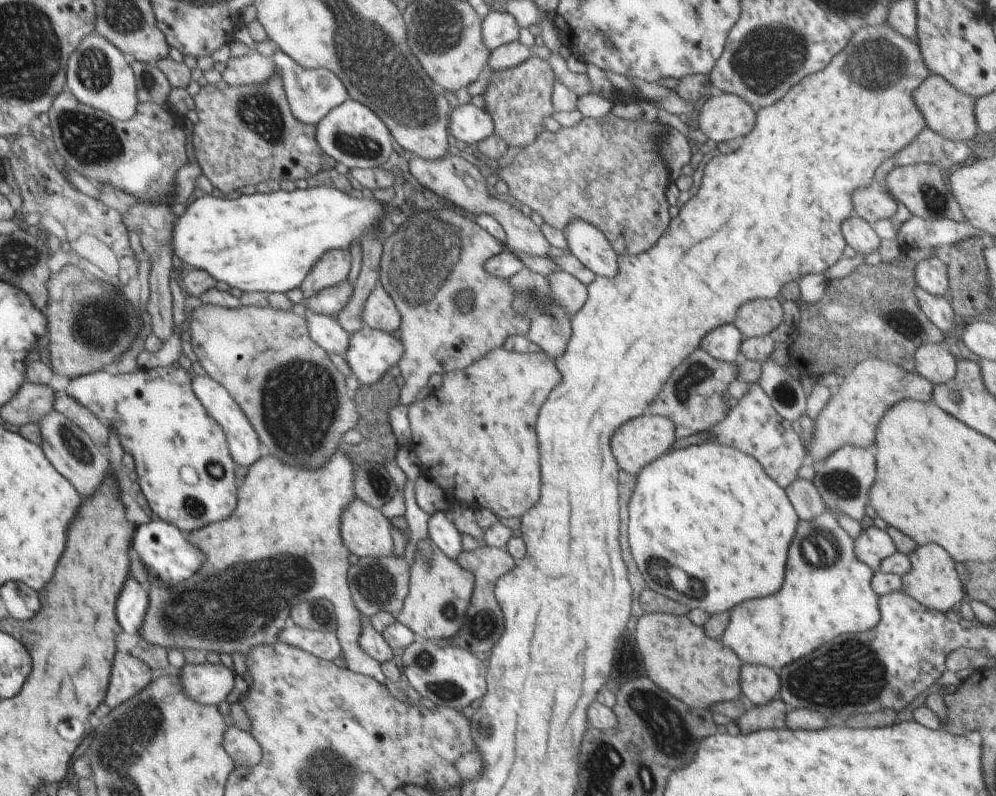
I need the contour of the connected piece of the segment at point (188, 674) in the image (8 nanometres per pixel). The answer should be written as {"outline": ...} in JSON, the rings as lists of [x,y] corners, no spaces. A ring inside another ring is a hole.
{"outline":[[[212,663],[197,666],[184,664],[180,668],[180,684],[184,694],[190,694],[196,702],[218,705],[234,688],[236,673],[223,663],[213,665]]]}

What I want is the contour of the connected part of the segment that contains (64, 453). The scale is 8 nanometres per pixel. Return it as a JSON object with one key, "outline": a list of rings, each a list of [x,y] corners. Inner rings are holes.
{"outline":[[[52,410],[42,420],[38,422],[42,434],[41,446],[46,452],[47,458],[56,462],[60,466],[60,474],[72,482],[72,486],[86,496],[90,496],[104,480],[104,474],[108,470],[108,452],[106,446],[96,446],[88,434],[84,434],[82,428],[78,428],[70,418],[64,414]],[[90,454],[90,456],[88,456]]]}

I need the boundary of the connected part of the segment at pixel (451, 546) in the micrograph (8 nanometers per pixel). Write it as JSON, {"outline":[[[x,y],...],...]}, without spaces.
{"outline":[[[436,511],[430,514],[428,519],[428,534],[431,541],[448,556],[448,558],[456,559],[462,550],[462,534],[456,528],[453,520],[446,517],[446,511]]]}

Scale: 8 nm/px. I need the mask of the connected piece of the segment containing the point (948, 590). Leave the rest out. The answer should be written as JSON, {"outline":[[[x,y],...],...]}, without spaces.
{"outline":[[[938,544],[918,545],[908,554],[911,569],[908,574],[901,576],[902,591],[910,595],[930,610],[946,613],[954,604],[967,599],[963,577],[956,572],[953,558]]]}

